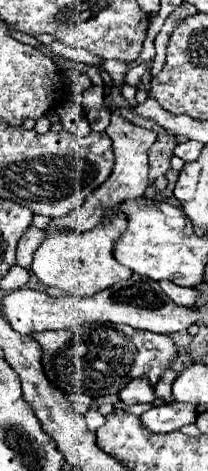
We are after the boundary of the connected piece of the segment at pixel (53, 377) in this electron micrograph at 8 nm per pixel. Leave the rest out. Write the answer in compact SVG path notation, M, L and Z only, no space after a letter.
M85 324L69 330L35 332L33 338L43 350L43 370L49 382L63 394L83 392L91 398L99 394L117 394L135 378L147 376L157 386L163 372L173 366L179 352L175 342L165 334L153 334L125 324Z

